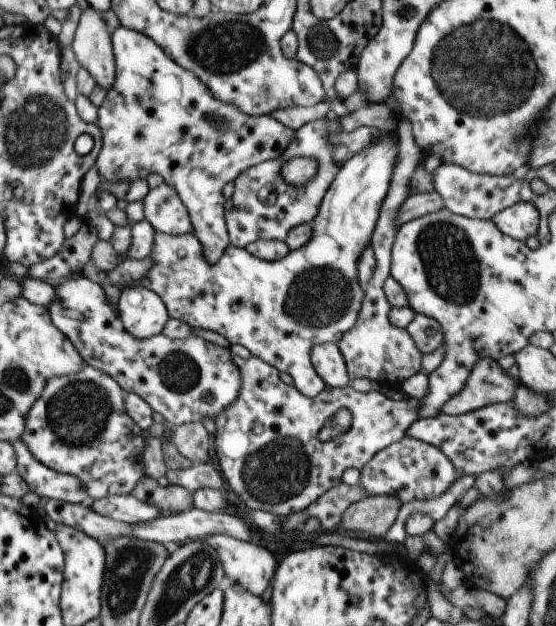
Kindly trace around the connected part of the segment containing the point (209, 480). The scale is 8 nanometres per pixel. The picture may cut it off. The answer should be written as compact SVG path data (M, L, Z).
M193 464L184 470L167 470L170 484L186 488L194 493L198 489L223 489L224 479L212 464Z

